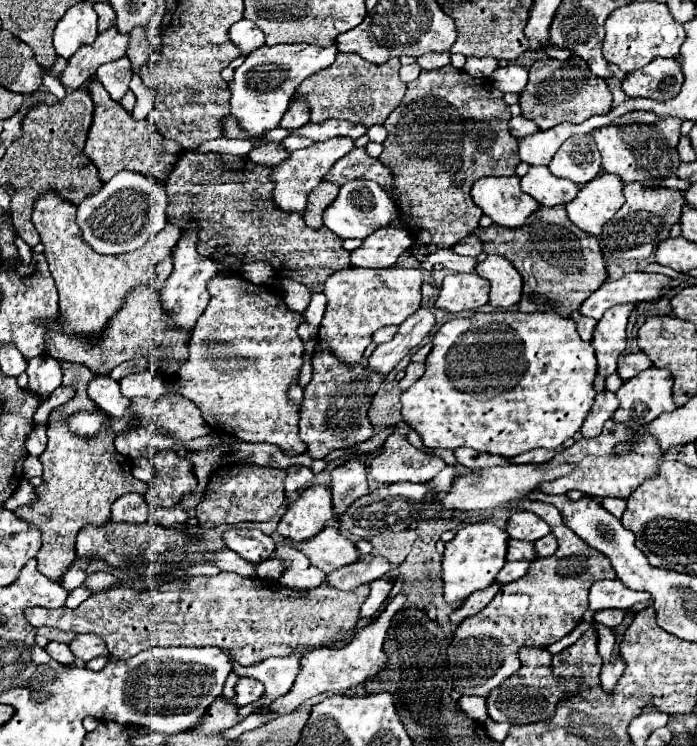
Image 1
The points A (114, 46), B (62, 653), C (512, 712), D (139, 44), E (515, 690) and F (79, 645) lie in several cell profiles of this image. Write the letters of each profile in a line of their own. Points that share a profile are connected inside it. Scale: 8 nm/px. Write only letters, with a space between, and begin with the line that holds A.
A
B
C E
D
F

